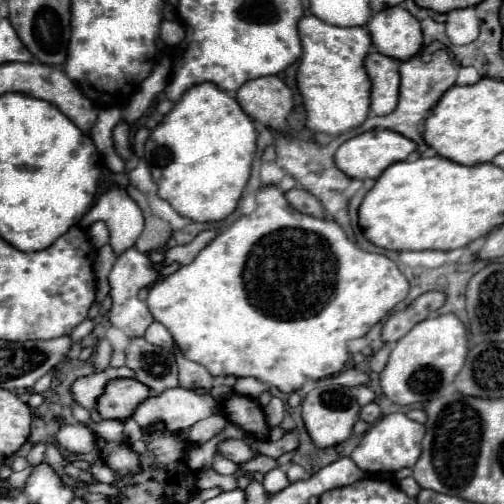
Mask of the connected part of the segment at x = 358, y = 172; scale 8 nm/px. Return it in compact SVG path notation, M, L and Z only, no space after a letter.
M367 131L361 133L349 141L345 141L337 151L335 151L335 165L341 169L347 177L351 179L377 179L391 163L405 161L409 153L415 151L415 143L395 131Z

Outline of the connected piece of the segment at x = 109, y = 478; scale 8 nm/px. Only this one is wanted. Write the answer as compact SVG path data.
M97 463L97 465L91 465L89 467L89 471L95 475L95 479L97 481L101 481L101 483L115 483L117 481L117 477L115 477L115 473L107 467L107 465L101 465L101 463Z

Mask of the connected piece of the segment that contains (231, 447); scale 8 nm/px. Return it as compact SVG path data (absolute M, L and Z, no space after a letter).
M225 439L217 445L217 453L231 459L233 463L243 463L249 461L251 457L255 457L257 453L241 439Z

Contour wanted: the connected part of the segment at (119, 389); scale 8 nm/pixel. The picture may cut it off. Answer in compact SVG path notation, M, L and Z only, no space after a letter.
M115 379L107 383L105 393L99 397L97 411L103 419L125 421L133 415L135 407L149 397L149 387L135 379Z

